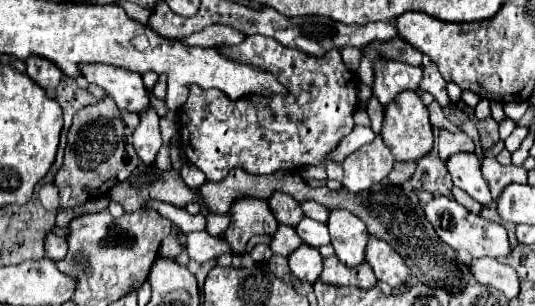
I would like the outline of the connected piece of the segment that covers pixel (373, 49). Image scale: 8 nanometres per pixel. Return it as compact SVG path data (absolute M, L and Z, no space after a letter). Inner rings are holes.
M393 38L393 40L385 40L385 42L373 42L367 44L363 48L363 56L361 56L361 66L357 70L357 78L367 84L373 86L375 80L375 62L379 60L397 60L397 62L405 62L411 66L421 66L421 58L423 54L413 48L411 44L407 44L401 38Z

